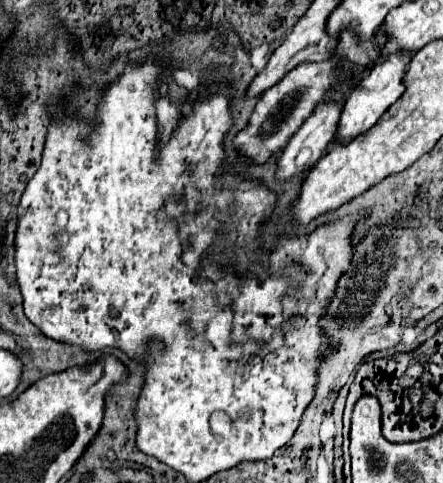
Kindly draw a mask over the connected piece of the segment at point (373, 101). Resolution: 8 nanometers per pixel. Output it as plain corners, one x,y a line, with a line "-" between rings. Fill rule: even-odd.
399,53
399,55
391,55
387,59
381,59
373,69
369,69
365,73
365,77
355,85
355,89
349,93
349,97
345,99
345,105
341,109
341,117
339,117
339,125
337,125
337,131
335,131
335,137
333,137
333,143
341,145
345,141
351,141
355,139
357,135
365,133
367,129
371,129
379,117
389,109
389,105
401,97
403,93
403,75
407,71
407,63
411,61
411,55
407,53

